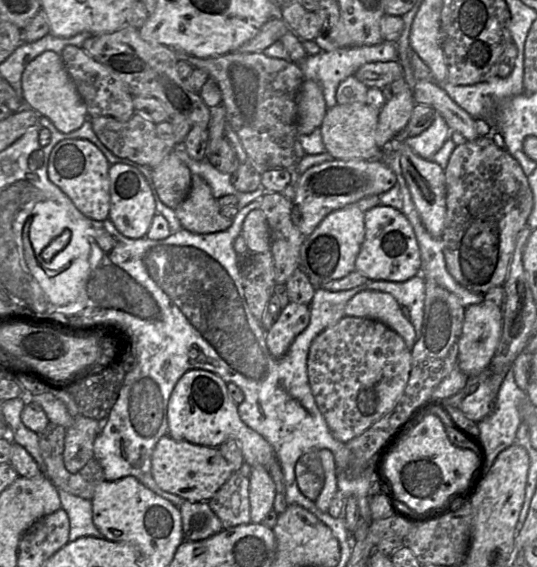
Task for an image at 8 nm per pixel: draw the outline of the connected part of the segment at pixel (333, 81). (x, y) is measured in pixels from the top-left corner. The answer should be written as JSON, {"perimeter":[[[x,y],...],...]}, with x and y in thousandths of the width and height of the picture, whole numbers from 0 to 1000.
{"perimeter":[[[585,71],[562,72],[562,79],[572,99],[555,115],[561,120],[568,139],[587,141],[596,146],[611,190],[629,183],[626,176],[626,162],[633,146],[646,136],[659,132],[678,113],[691,109],[743,108],[739,79],[726,72],[713,72],[708,78],[689,81],[641,83],[618,92],[598,90]]]}

